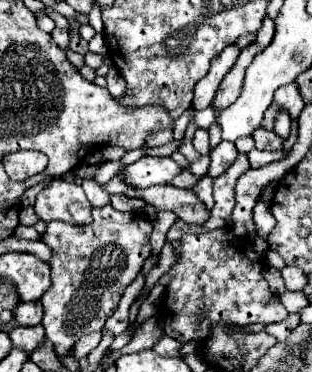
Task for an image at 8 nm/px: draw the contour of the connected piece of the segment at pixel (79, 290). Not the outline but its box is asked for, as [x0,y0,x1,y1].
[43,204,153,356]

